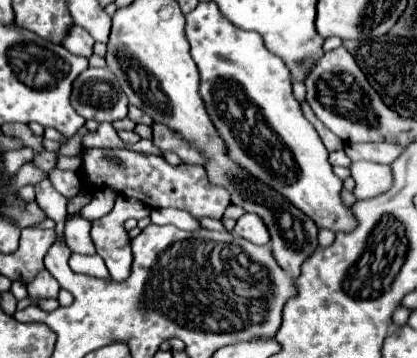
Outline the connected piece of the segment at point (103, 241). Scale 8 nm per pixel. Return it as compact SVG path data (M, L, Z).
M117 197L111 213L91 223L91 239L97 255L105 261L115 281L125 281L131 271L131 239L123 227L128 218L147 217L149 207L143 207L137 199Z

